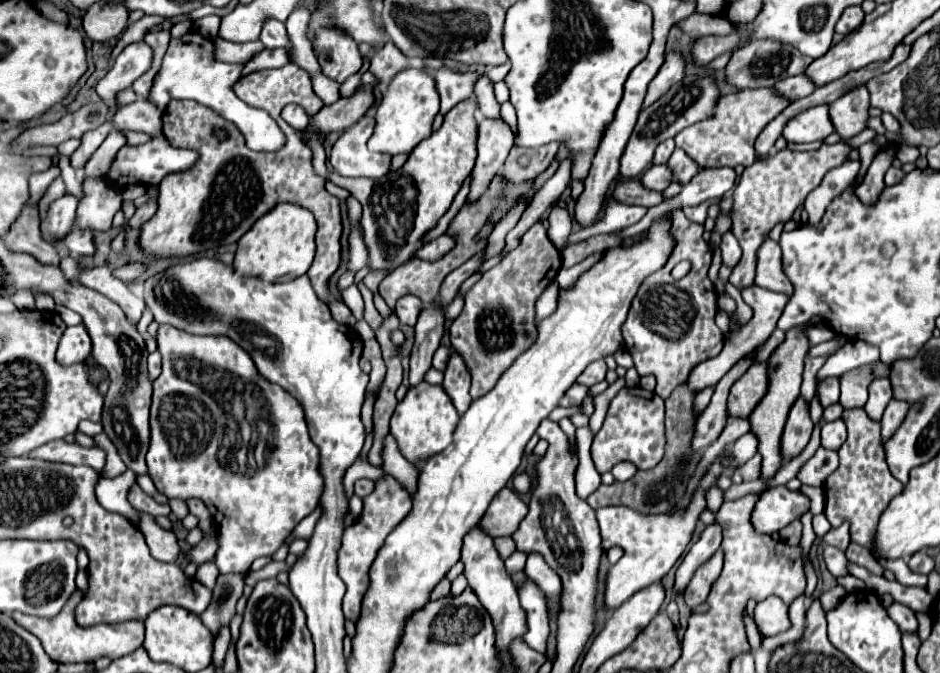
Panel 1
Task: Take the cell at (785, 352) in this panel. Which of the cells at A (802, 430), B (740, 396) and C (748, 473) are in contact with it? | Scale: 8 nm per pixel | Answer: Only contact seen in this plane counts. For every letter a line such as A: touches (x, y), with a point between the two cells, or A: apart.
A: touches (784, 427)
B: touches (765, 392)
C: touches (760, 463)

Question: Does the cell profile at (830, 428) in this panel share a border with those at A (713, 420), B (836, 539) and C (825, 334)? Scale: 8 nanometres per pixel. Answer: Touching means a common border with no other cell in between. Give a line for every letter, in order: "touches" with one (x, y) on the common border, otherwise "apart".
A: apart
B: apart
C: apart

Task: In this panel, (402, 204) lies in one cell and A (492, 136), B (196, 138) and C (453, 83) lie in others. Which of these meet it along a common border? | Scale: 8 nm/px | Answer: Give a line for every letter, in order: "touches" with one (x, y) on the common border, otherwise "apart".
A: touches (475, 147)
B: touches (317, 172)
C: touches (457, 104)

